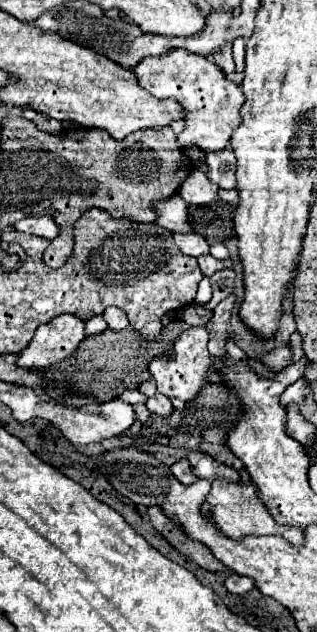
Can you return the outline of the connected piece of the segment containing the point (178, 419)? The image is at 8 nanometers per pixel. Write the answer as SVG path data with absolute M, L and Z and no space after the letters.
M222 382L220 384L206 384L198 392L198 396L186 404L184 410L174 410L166 418L152 414L150 416L152 426L150 424L142 426L140 438L134 440L134 444L140 450L146 450L146 446L150 442L170 446L170 448L188 448L188 450L204 452L234 470L242 470L244 464L238 458L234 458L234 454L226 446L226 436L228 436L230 428L234 428L234 422L238 420L238 416L242 416L242 404L238 404L238 398L234 394L230 394Z

